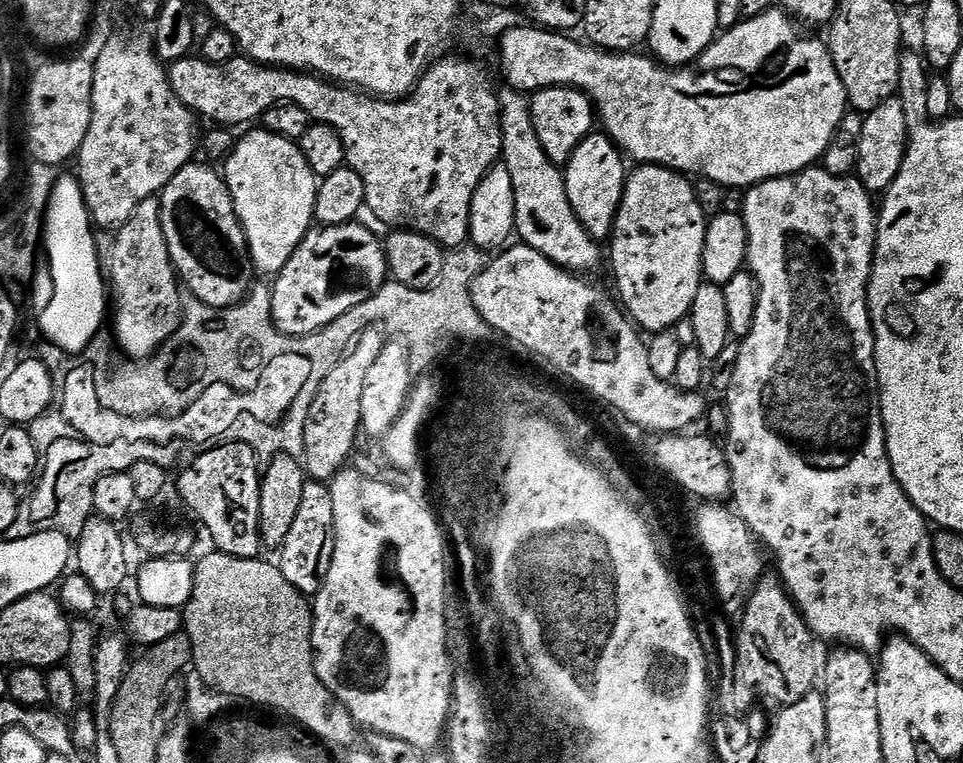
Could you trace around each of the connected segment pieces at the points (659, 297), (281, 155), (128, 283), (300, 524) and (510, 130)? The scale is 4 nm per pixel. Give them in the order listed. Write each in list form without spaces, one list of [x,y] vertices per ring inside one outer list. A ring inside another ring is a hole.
[[[645,164],[637,169],[633,176],[631,173],[624,181],[620,209],[616,221],[612,223],[612,272],[616,275],[616,288],[620,291],[618,300],[625,313],[645,333],[655,334],[675,329],[676,324],[689,315],[702,283],[702,254],[708,220],[702,206],[698,206],[693,181],[687,175],[658,164]]]
[[[267,130],[248,132],[235,141],[222,164],[222,175],[230,190],[234,210],[244,227],[248,239],[248,249],[252,255],[252,266],[257,273],[265,272],[269,278],[275,277],[290,262],[294,250],[304,241],[305,234],[313,227],[316,214],[316,189],[318,177],[310,170],[302,154],[299,143],[287,140]]]
[[[159,196],[146,198],[115,236],[112,261],[106,264],[110,296],[116,299],[114,340],[129,361],[146,360],[175,337],[182,321],[182,284],[166,246],[166,234],[162,234]]]
[[[310,482],[304,491],[302,506],[298,510],[298,518],[294,520],[294,527],[290,530],[290,534],[286,534],[284,547],[278,552],[280,573],[284,575],[286,582],[290,582],[290,586],[297,588],[303,596],[314,598],[323,588],[324,580],[330,574],[330,566],[335,553],[336,522],[334,520],[334,498],[332,497],[331,487],[324,482]]]
[[[505,87],[500,97],[500,129],[502,130],[502,162],[510,170],[514,182],[515,235],[538,254],[550,258],[559,268],[577,274],[589,274],[600,264],[601,245],[584,228],[574,214],[566,194],[561,165],[546,158],[542,141],[534,131],[534,118],[529,97],[514,88]]]

